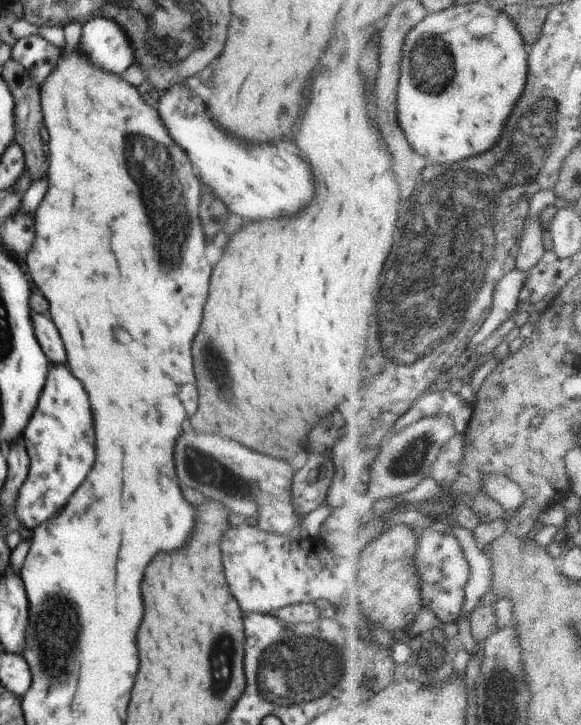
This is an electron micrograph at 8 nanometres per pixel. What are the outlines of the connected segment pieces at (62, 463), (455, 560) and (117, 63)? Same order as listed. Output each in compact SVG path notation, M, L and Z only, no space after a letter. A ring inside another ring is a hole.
M64 364L50 365L36 410L21 440L29 456L29 473L19 490L15 507L22 532L31 535L38 525L54 516L68 502L94 466L96 448L90 400L80 380L72 376Z
M434 522L431 527L420 531L417 569L423 580L423 601L446 624L457 621L463 614L467 601L467 588L472 576L472 564L468 560L462 541L450 524Z
M108 17L87 20L76 46L94 66L114 74L128 70L137 58L127 32Z

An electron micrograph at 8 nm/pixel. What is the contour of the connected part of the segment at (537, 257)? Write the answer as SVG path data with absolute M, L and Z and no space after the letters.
M540 217L528 218L521 253L517 260L518 269L531 271L546 256L547 250L544 246L546 230Z

